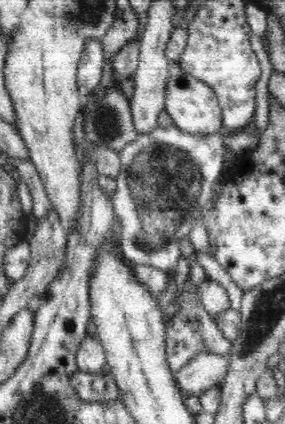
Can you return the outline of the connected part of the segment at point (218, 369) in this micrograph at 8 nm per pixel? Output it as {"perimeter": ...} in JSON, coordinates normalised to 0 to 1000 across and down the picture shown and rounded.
{"perimeter":[[[702,830],[618,880],[625,913],[649,932],[698,932],[730,915],[765,913],[800,880],[800,835]]]}

